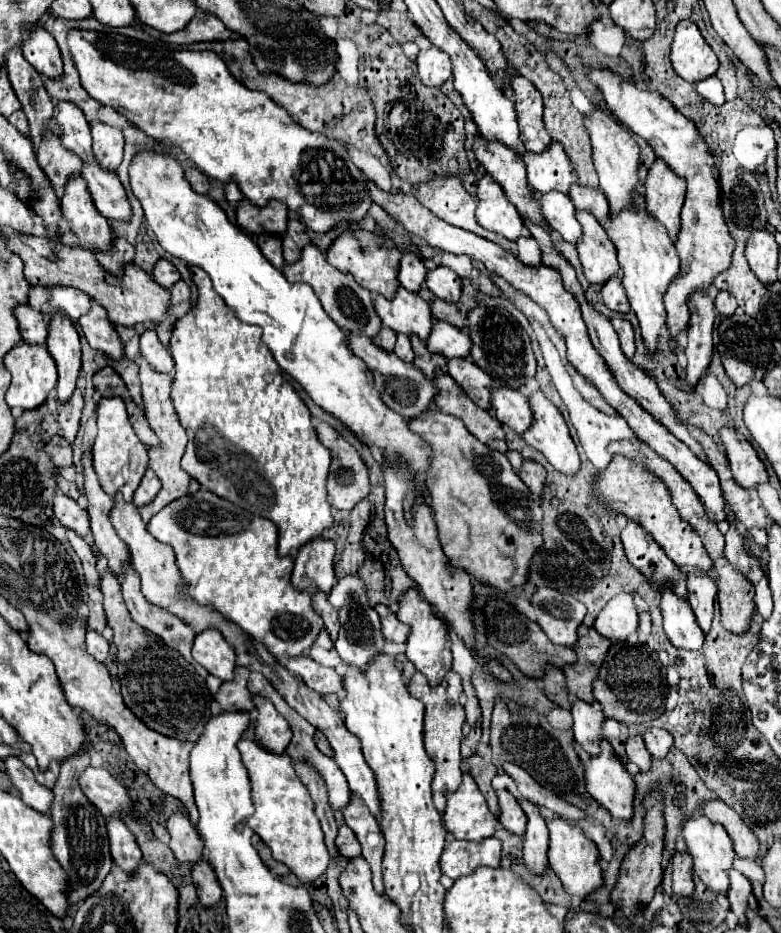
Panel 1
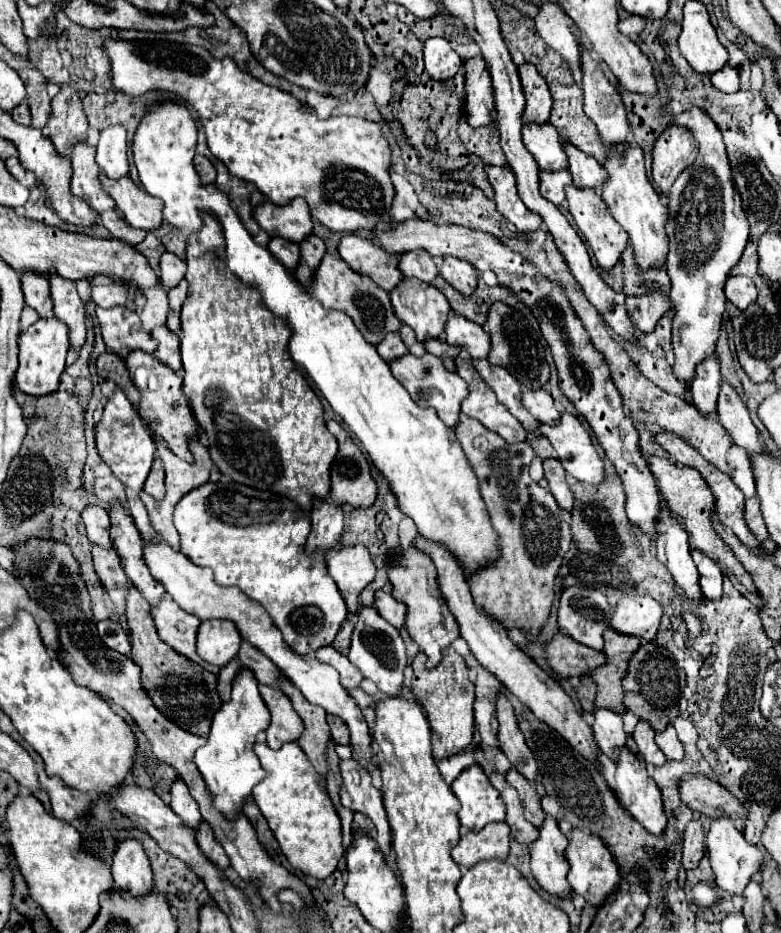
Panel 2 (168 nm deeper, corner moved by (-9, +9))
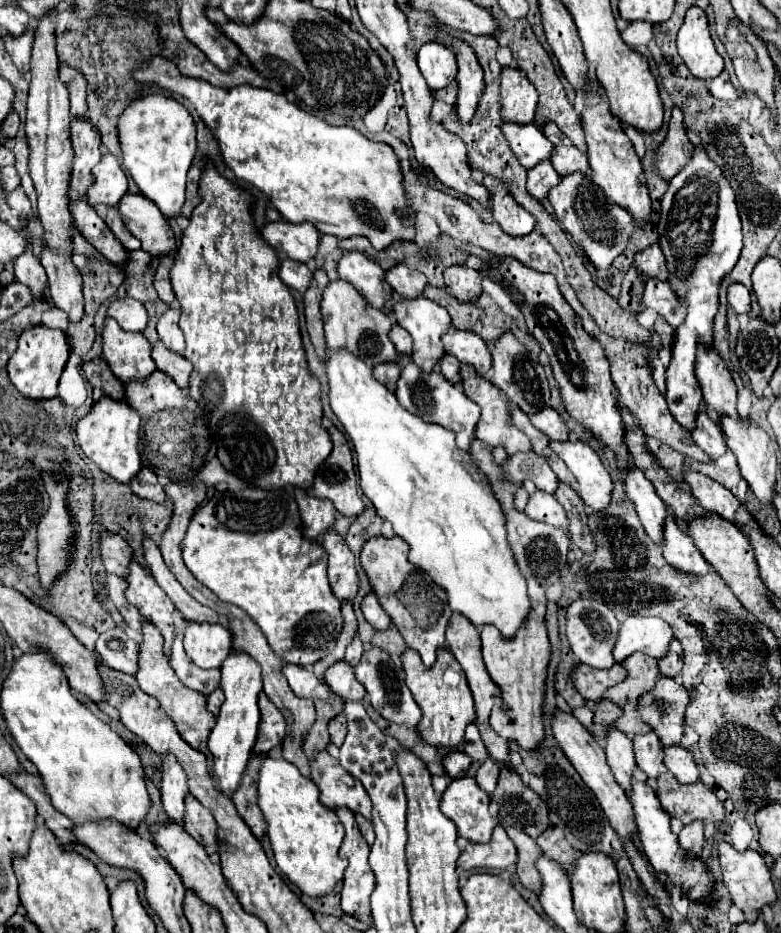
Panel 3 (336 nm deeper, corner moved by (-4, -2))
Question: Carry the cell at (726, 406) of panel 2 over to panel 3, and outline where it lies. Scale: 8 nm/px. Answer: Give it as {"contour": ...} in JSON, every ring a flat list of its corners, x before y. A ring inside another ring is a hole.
{"contour":[[704,346,698,348,696,378,700,382,704,402,714,408,718,418,738,416,734,380,722,358,714,352,714,348,704,348]]}

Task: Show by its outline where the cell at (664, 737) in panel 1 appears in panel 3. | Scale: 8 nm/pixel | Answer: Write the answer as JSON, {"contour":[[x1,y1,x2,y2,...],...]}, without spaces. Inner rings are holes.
{"contour":[[666,746,664,748,664,764,676,776,676,780,680,784,692,784,692,782,700,780,692,754,680,746]]}

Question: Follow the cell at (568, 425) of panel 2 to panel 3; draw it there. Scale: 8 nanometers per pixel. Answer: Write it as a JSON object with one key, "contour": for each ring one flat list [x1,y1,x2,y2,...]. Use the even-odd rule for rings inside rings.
{"contour":[[582,440,550,442,550,448,566,462,576,478,576,492,592,510,602,510,610,504,612,480,600,462,598,454]]}

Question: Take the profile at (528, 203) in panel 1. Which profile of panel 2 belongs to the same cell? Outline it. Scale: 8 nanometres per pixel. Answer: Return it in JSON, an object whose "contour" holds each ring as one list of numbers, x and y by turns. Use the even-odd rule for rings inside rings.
{"contour":[[471,57,465,61,465,117,471,127,487,125,495,121,491,115,495,101,491,91,491,75,483,57]]}

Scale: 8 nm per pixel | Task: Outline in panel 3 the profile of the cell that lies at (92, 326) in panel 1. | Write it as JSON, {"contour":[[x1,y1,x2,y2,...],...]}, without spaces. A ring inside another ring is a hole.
{"contour":[[106,318,102,330,102,356,120,382,126,384,154,372,156,364,150,356,150,348,150,342,140,332,126,332,114,318]]}

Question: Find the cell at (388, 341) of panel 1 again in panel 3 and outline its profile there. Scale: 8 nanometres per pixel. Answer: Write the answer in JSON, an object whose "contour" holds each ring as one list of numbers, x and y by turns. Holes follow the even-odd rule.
{"contour":[[398,362,378,364,378,366,374,366,374,376,376,376,378,382,382,382,388,390,394,392,396,380,398,380,398,376,400,376,400,364,398,364]]}

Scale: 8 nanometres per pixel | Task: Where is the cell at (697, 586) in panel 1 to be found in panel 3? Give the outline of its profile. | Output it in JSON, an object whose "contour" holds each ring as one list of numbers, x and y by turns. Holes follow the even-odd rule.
{"contour":[[672,514,666,518,666,524,664,524,662,552,664,552,666,562,682,574,702,578,702,574,710,572,710,564,702,558,692,538,688,538,688,534,682,528,678,528,676,518]]}

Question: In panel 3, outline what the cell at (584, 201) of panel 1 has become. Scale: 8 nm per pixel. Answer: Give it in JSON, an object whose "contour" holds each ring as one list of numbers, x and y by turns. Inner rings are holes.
{"contour":[[548,124,544,130,546,130,548,140,554,144,554,154,550,158,554,170,560,176,574,174,574,172,582,172,588,176,590,168,588,168,586,154,582,154,576,146,572,146,572,142,554,124]]}

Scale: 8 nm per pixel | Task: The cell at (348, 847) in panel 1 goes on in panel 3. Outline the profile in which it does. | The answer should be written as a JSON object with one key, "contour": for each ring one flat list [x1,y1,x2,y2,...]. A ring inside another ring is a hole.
{"contour":[[356,816,356,822,358,822,358,828,360,828,360,832,362,832,362,836,366,838,366,842,368,844,372,844,374,842,374,830,372,830,372,824,364,818,364,816]]}

